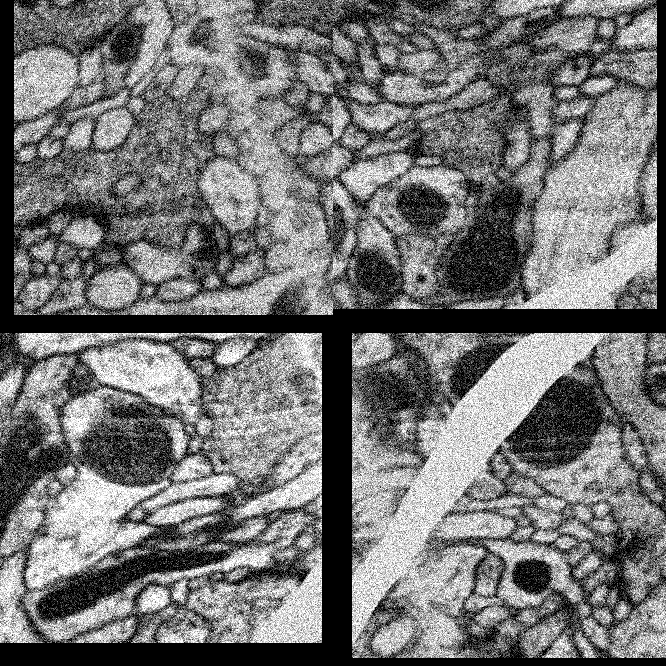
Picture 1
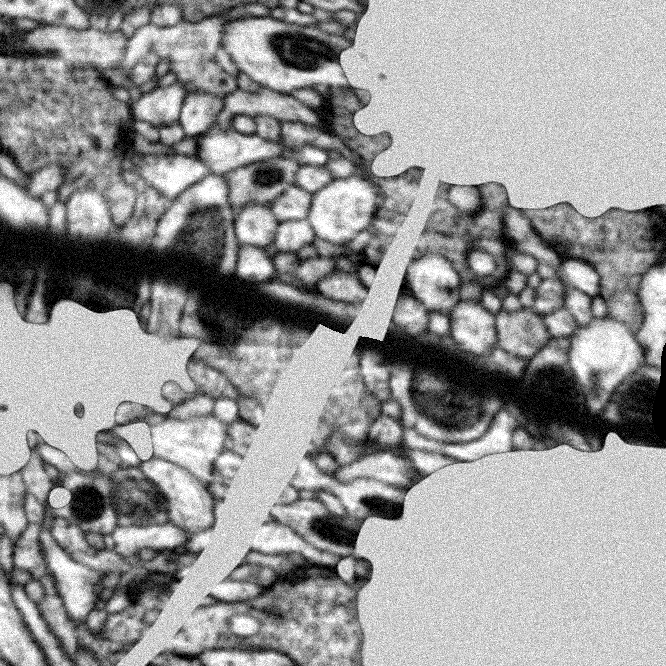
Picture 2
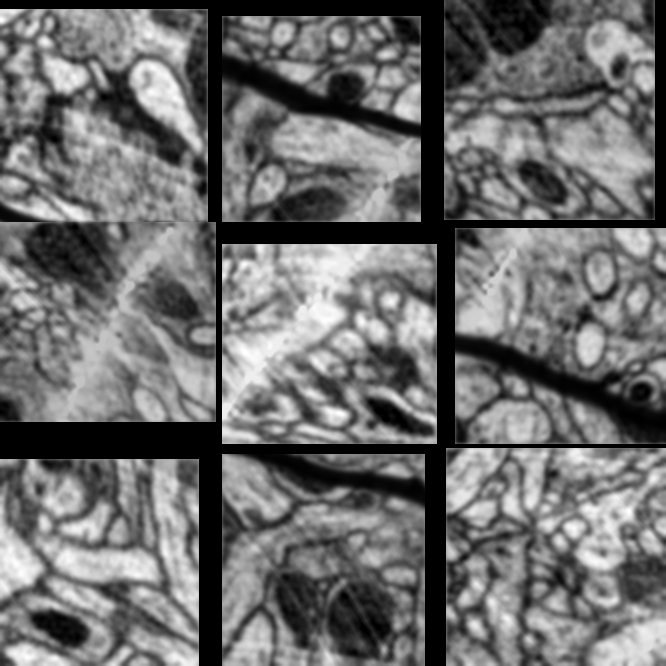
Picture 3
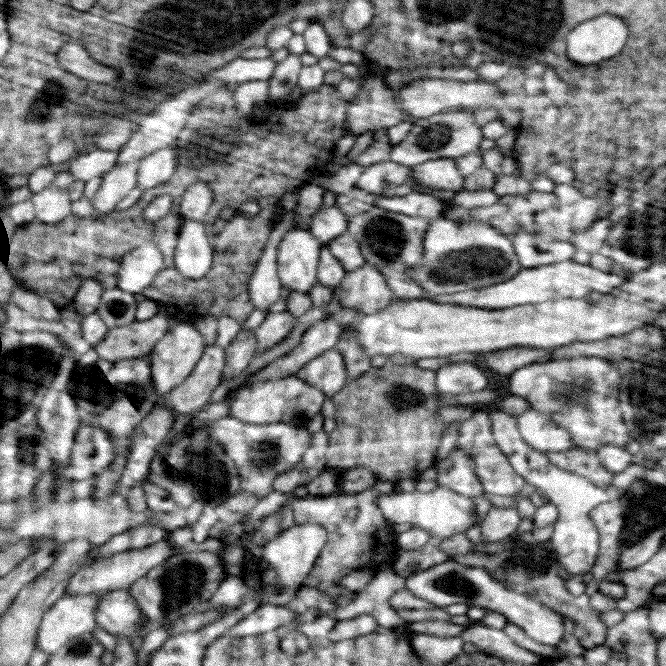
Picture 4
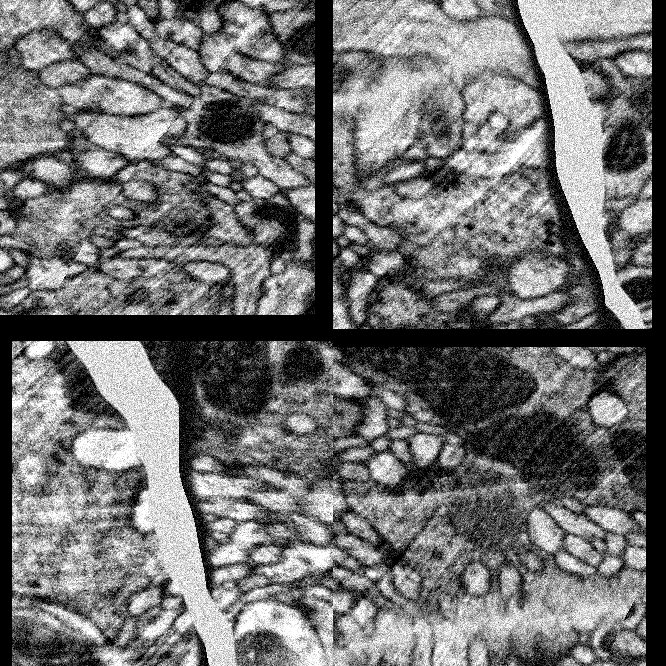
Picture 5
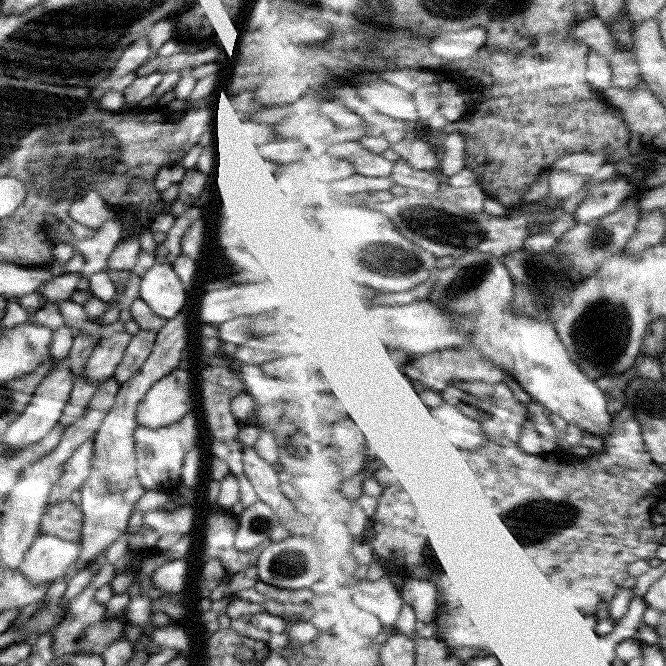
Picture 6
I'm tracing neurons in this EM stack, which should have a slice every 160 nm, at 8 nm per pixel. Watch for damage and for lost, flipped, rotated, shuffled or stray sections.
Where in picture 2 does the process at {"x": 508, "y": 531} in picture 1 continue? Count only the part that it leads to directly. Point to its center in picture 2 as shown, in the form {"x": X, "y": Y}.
{"x": 195, "y": 445}

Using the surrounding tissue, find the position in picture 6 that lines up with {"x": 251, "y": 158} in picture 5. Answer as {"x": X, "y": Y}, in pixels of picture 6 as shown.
{"x": 104, "y": 542}

